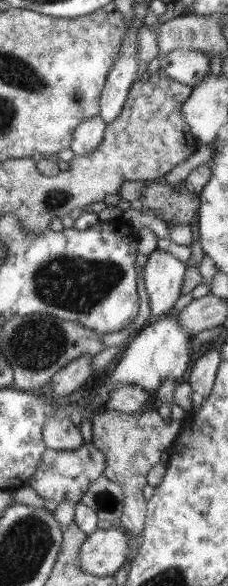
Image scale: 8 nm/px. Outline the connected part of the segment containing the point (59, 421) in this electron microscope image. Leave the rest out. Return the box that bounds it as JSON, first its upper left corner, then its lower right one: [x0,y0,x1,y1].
[41,415,83,451]

